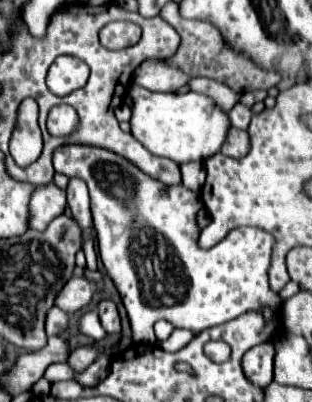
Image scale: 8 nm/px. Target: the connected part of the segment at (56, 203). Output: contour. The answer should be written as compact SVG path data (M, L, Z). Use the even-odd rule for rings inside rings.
M55 183L37 185L29 201L29 221L27 227L33 231L43 231L51 219L65 211L65 191Z

